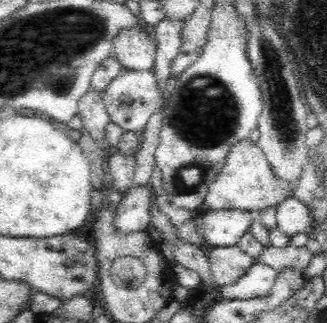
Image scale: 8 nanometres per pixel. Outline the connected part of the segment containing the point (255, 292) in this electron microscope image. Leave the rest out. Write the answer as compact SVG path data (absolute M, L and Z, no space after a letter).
M256 261L249 269L249 272L240 278L240 281L228 289L222 289L221 293L224 299L251 300L268 297L268 294L274 289L275 281L279 273L264 264Z

